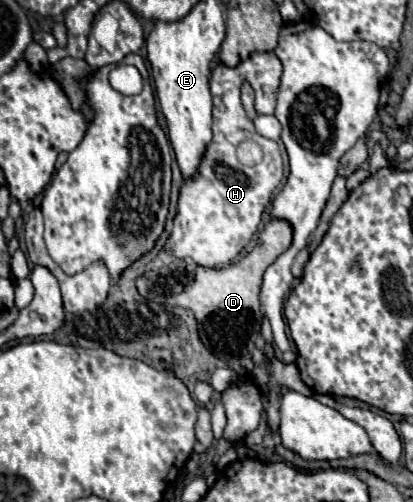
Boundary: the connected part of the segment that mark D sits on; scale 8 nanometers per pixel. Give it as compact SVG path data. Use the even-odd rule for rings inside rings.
M272 219L266 223L266 227L260 231L256 247L242 257L238 263L232 263L222 269L204 269L196 263L188 261L182 267L176 263L170 267L162 267L158 271L148 271L142 277L136 279L138 293L148 299L162 305L172 307L184 307L190 309L196 315L198 331L202 337L202 343L206 343L206 349L212 351L218 359L222 359L230 369L236 373L250 373L254 367L254 343L260 335L260 285L262 275L268 265L274 263L278 255L282 255L292 243L292 229L288 223L280 219Z

